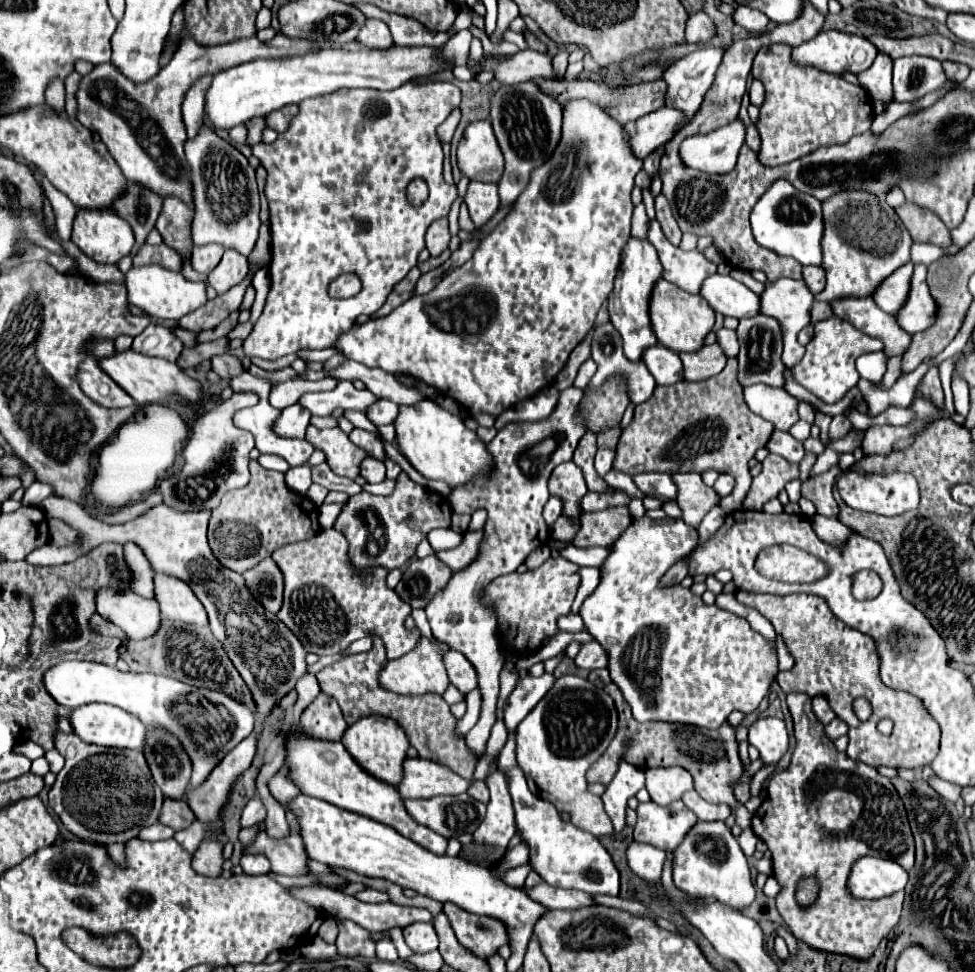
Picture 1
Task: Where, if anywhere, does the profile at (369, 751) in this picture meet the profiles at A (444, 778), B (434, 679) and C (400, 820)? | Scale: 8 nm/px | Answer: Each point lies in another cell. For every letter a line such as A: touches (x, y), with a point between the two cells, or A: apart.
A: touches (403, 772)
B: apart
C: touches (364, 767)

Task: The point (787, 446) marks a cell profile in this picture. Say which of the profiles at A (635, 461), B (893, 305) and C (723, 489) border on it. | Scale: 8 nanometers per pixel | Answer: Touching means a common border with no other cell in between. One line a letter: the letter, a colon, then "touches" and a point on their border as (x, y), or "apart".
A: touches (769, 438)
B: apart
C: apart

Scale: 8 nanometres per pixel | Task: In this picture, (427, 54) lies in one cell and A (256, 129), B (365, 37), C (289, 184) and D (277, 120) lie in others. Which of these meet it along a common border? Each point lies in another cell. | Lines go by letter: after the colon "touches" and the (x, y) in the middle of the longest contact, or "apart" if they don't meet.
A: touches (245, 126)
B: touches (381, 50)
C: touches (356, 87)
D: touches (281, 107)

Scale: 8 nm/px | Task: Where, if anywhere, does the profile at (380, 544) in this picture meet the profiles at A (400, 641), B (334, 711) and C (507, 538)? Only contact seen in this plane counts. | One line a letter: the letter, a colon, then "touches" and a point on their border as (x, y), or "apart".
A: touches (349, 554)
B: apart
C: touches (450, 504)

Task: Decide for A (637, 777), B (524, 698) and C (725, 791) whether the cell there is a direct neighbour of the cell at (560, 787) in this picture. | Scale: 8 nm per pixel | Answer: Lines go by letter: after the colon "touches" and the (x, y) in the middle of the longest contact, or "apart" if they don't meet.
A: touches (606, 813)
B: touches (536, 705)
C: touches (611, 740)

